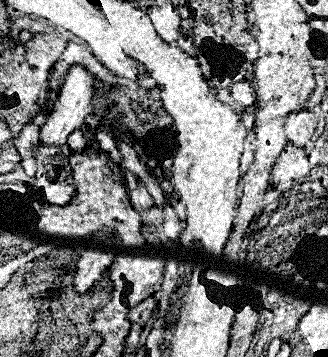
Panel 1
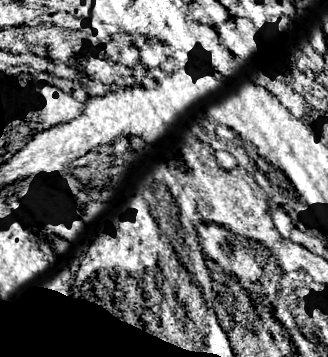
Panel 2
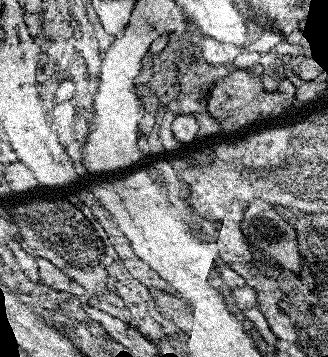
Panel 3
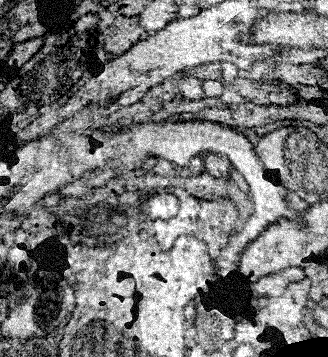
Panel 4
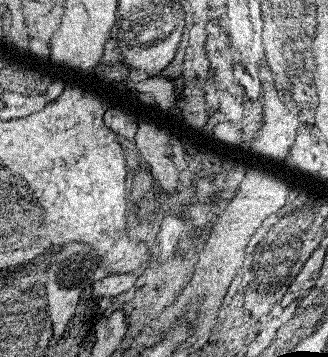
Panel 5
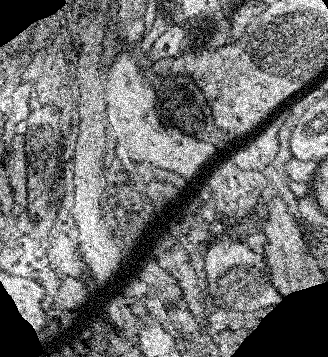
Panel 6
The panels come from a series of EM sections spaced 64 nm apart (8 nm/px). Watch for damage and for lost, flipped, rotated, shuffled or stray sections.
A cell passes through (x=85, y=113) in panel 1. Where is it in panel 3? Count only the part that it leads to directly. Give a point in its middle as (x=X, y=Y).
(x=202, y=0)

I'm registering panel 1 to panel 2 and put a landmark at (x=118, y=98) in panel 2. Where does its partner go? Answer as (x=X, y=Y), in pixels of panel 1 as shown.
(x=189, y=75)

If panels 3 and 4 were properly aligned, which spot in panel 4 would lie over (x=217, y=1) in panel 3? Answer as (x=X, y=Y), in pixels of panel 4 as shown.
(x=278, y=261)

